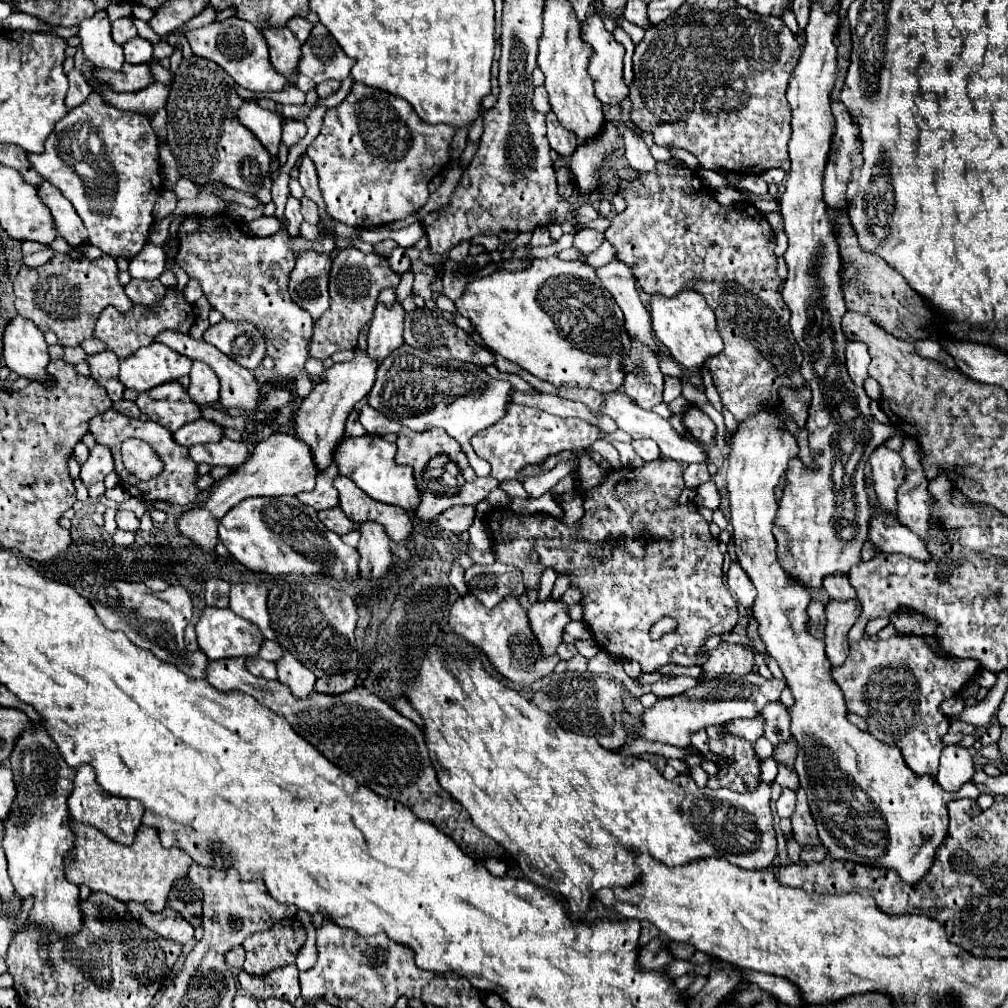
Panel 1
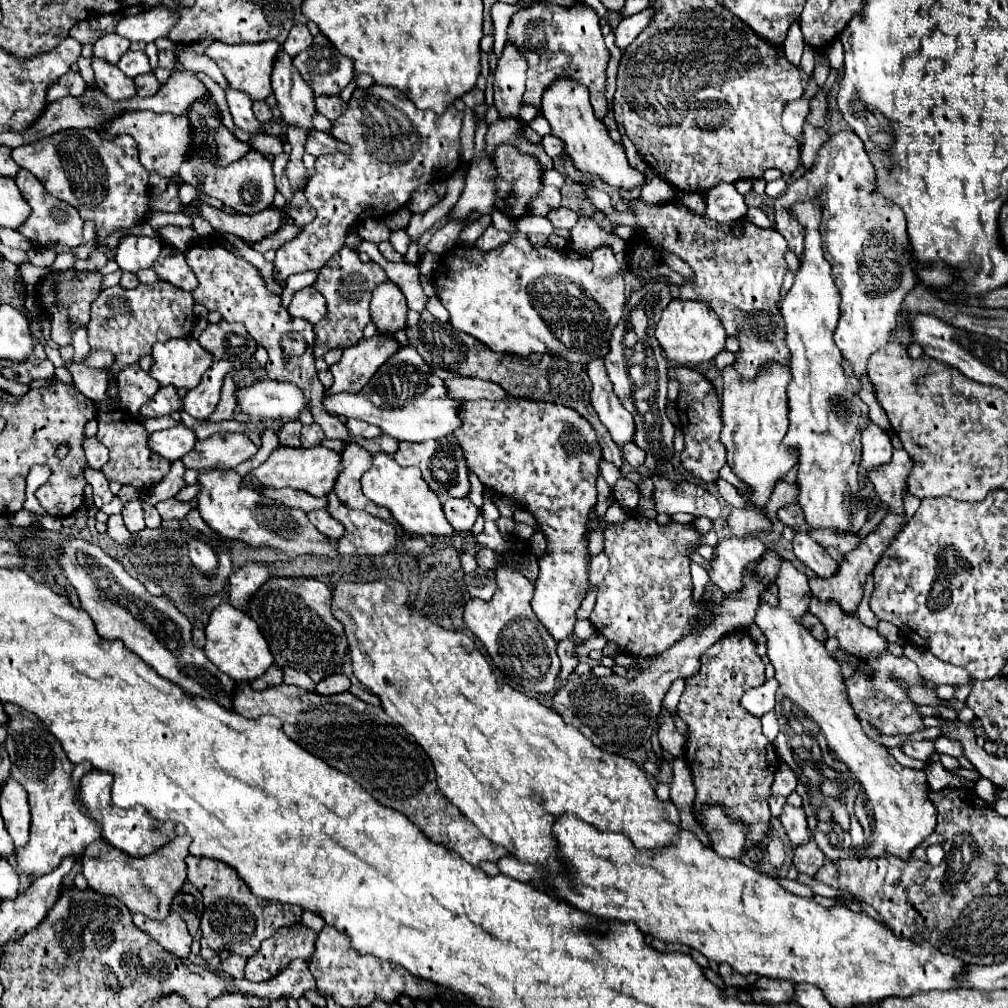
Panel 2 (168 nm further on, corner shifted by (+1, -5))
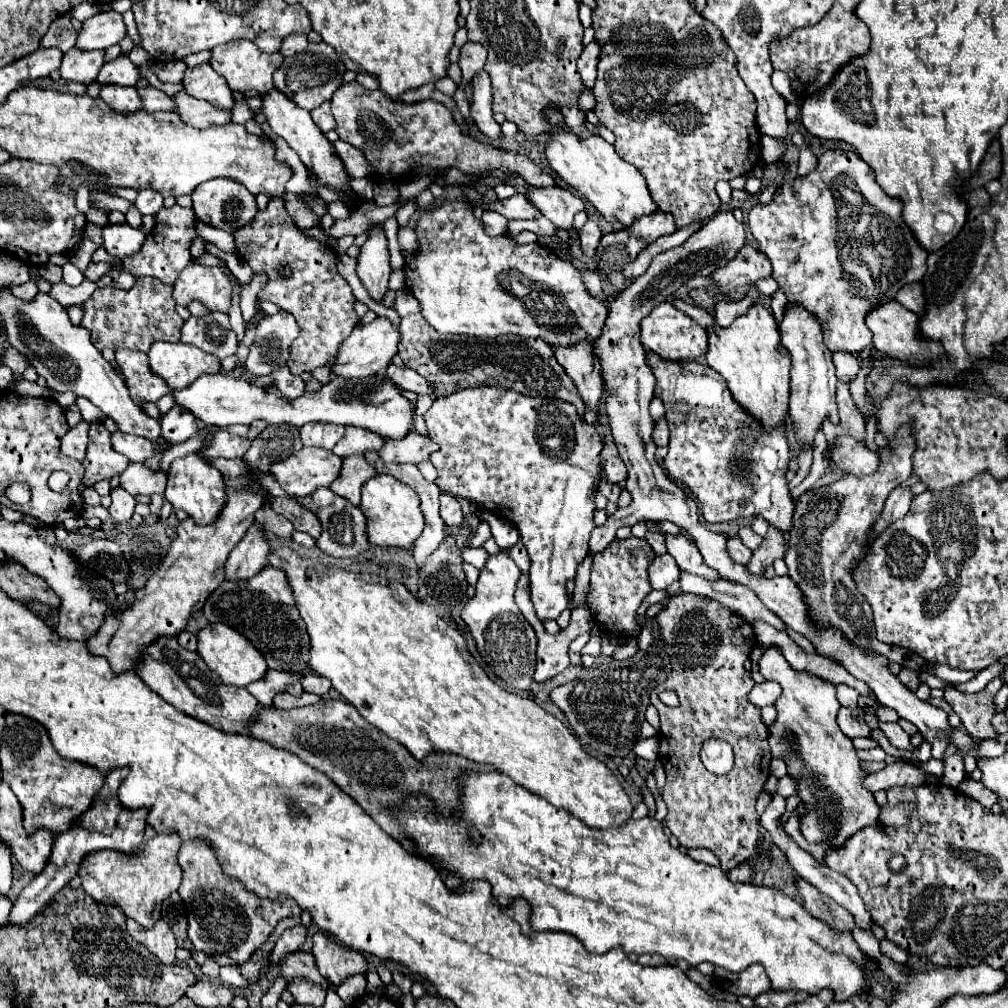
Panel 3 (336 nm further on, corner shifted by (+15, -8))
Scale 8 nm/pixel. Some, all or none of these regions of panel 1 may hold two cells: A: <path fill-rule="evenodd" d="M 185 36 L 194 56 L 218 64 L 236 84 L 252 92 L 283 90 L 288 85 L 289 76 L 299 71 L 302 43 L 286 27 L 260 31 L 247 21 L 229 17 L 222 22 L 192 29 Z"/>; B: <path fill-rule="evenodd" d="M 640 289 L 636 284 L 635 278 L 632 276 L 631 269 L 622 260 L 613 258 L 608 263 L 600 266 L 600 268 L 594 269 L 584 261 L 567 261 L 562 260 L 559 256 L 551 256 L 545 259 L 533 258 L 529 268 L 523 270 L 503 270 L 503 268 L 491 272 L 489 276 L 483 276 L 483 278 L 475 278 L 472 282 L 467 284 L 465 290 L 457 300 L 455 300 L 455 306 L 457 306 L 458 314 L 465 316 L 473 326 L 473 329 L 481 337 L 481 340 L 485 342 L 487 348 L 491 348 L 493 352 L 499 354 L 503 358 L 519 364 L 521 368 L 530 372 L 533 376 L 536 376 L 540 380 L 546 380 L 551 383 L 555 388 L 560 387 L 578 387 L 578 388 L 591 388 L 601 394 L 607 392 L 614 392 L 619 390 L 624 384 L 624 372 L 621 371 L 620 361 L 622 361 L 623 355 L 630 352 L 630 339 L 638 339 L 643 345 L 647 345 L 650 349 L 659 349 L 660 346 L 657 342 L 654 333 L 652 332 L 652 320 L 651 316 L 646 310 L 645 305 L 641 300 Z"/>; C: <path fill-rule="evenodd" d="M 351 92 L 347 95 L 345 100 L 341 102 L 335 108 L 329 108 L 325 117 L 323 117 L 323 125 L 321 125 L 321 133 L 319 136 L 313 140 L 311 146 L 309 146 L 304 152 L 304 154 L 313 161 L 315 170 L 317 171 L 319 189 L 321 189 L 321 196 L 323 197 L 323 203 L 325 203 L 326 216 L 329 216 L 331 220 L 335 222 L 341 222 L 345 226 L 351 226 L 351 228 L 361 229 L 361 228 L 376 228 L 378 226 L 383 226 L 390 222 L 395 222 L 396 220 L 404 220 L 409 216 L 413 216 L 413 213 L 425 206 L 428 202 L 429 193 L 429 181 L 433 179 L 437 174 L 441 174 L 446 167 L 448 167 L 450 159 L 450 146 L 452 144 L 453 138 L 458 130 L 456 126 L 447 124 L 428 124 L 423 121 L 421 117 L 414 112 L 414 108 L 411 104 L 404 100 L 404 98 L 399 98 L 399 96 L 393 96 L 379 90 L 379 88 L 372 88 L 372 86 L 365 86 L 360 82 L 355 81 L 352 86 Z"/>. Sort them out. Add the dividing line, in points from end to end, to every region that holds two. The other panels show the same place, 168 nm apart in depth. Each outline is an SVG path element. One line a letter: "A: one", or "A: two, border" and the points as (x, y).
A: two, border (262, 31), (269, 54), (270, 65), (287, 79)
B: two, border (595, 269), (595, 275), (622, 312), (624, 327), (631, 337)
C: one

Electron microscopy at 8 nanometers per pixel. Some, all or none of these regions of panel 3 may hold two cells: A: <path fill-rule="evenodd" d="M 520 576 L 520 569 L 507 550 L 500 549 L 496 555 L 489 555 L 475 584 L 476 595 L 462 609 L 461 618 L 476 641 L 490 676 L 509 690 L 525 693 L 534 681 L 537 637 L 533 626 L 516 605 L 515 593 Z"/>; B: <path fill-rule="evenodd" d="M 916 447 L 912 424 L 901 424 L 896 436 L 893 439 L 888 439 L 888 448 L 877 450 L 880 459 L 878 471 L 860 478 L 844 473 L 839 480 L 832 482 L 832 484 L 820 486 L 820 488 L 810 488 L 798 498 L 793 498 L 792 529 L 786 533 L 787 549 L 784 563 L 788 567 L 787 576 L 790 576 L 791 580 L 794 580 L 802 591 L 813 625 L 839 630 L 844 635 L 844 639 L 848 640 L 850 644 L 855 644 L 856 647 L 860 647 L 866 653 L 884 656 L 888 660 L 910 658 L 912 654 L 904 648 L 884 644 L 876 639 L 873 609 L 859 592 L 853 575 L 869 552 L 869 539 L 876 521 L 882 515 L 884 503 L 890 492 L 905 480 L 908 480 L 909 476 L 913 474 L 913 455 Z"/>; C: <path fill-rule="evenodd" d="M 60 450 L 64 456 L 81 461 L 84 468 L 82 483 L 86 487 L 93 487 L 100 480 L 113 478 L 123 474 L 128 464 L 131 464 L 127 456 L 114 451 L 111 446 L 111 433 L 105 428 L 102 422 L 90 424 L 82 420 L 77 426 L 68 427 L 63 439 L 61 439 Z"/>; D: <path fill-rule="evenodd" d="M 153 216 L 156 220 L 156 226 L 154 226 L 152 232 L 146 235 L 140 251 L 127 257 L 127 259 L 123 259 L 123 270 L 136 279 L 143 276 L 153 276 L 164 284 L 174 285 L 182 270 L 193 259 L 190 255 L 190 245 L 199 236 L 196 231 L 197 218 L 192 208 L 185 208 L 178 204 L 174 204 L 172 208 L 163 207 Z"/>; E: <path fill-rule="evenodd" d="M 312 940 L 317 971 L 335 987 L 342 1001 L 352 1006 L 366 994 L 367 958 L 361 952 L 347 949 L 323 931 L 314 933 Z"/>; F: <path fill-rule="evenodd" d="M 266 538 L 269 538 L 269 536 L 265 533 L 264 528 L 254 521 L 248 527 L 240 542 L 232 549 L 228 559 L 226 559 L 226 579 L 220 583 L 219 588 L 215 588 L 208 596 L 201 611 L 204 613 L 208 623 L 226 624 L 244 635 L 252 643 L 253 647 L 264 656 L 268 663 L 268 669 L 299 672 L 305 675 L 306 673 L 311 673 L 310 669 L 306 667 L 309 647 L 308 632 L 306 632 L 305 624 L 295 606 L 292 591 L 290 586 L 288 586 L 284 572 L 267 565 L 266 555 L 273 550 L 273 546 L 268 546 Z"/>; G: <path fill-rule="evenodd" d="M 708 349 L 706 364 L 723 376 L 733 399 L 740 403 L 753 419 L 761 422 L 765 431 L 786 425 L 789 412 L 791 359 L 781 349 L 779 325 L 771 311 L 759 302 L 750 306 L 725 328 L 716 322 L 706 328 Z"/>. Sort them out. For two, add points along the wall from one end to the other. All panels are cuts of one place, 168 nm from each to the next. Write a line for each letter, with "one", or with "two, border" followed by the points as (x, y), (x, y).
A: one
B: one
C: two, border (90, 424), (87, 431), (86, 450), (81, 461)
D: one
E: two, border (364, 974), (355, 973), (348, 976), (335, 987)
F: two, border (266, 565), (246, 579), (226, 579)
G: one

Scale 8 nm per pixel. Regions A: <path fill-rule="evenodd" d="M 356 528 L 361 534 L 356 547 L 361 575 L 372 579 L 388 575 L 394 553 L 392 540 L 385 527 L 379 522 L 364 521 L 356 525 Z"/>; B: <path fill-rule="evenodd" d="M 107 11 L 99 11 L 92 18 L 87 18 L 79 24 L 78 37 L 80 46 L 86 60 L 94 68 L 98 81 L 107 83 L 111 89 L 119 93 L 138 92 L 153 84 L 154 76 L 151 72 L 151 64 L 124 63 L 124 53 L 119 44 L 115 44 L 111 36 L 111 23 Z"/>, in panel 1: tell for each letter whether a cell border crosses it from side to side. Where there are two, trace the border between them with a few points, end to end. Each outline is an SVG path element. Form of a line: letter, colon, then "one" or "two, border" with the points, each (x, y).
A: one
B: two, border (124, 63), (118, 71), (94, 68)

